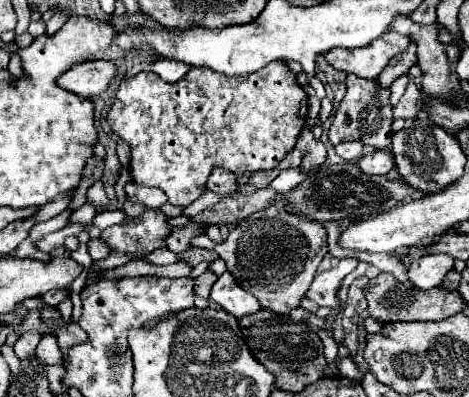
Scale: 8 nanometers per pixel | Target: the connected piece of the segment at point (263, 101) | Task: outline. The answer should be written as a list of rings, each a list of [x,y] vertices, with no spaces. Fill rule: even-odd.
[[[275,61],[248,77],[221,77],[207,69],[189,69],[177,83],[165,83],[155,73],[141,71],[125,79],[115,95],[115,103],[107,115],[113,131],[131,145],[133,181],[147,187],[159,187],[177,207],[191,205],[205,189],[213,167],[225,167],[233,173],[275,167],[305,127],[307,93],[295,79],[295,73],[283,61]]]

